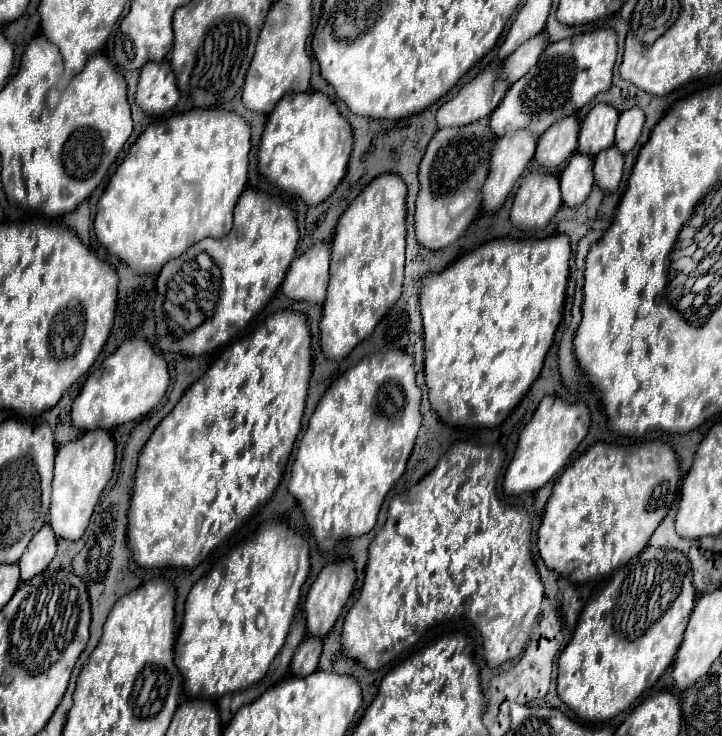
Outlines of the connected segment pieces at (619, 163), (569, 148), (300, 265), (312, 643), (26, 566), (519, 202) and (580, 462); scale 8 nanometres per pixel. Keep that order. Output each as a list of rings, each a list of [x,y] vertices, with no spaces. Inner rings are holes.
[[[616,146],[600,152],[594,158],[596,184],[606,192],[614,192],[620,184],[620,178],[622,178],[622,166],[624,166],[624,156]]]
[[[574,114],[552,124],[552,128],[548,128],[544,136],[540,136],[534,160],[546,168],[560,166],[566,158],[574,154],[578,146],[578,130],[580,122]]]
[[[318,242],[294,258],[282,282],[282,292],[290,300],[308,300],[312,304],[322,304],[328,288],[330,254],[330,242]]]
[[[308,636],[298,648],[296,654],[292,658],[290,670],[296,676],[308,676],[318,668],[318,660],[322,654],[322,638],[316,636]]]
[[[44,524],[34,534],[30,546],[26,548],[26,552],[22,554],[22,558],[18,562],[22,580],[30,580],[32,576],[40,574],[56,556],[56,546],[58,546],[58,538],[56,538],[54,530],[50,528],[50,524]]]
[[[530,172],[514,196],[510,220],[516,228],[544,228],[562,206],[560,182],[552,174]]]
[[[596,442],[554,484],[538,530],[538,552],[548,570],[570,582],[610,576],[650,540],[676,500],[680,466],[674,450],[660,442],[618,446]]]

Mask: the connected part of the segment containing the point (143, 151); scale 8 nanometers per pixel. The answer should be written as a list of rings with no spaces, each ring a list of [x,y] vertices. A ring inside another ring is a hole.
[[[192,108],[188,112],[182,114],[174,114],[170,118],[166,118],[164,122],[158,124],[150,124],[140,136],[138,140],[130,146],[130,150],[126,152],[124,162],[116,168],[114,176],[110,178],[104,194],[98,200],[96,206],[96,218],[94,218],[94,232],[98,242],[110,252],[116,254],[122,262],[126,262],[128,266],[132,266],[132,270],[136,274],[158,274],[160,268],[180,256],[186,248],[190,248],[192,244],[196,244],[200,238],[212,236],[212,238],[222,238],[230,232],[232,228],[232,210],[240,198],[240,194],[246,188],[246,176],[248,176],[248,154],[250,154],[250,136],[252,136],[252,128],[250,124],[236,112],[228,112],[228,110],[220,110],[220,108]]]

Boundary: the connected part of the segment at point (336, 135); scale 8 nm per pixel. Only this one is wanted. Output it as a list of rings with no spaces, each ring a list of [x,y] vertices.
[[[314,90],[284,96],[268,120],[258,152],[262,176],[272,180],[280,190],[300,196],[308,206],[326,200],[346,174],[352,152],[352,126],[340,116],[326,94]]]

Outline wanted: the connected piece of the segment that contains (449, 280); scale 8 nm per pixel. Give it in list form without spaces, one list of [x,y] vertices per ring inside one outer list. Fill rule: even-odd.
[[[566,234],[542,240],[498,238],[480,244],[438,274],[420,278],[420,314],[424,326],[424,374],[430,404],[450,426],[500,426],[538,378],[554,332],[562,322],[568,284],[570,238]]]

